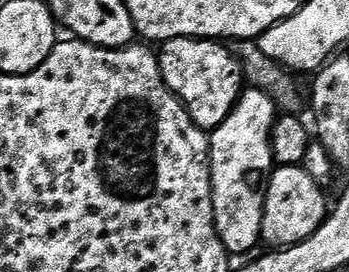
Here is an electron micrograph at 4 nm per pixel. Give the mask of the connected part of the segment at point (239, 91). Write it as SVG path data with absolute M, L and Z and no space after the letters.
M174 38L158 47L157 57L165 84L178 96L187 114L205 132L218 128L233 112L245 89L238 58L222 41L205 38Z

